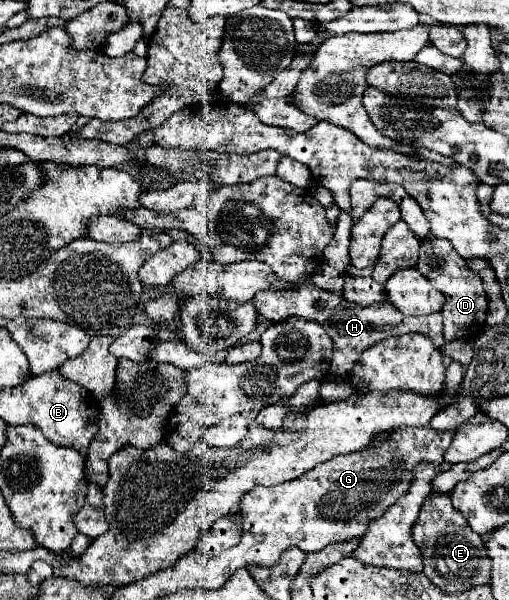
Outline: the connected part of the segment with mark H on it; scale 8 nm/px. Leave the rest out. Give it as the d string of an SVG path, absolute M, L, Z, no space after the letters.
M309 285L309 289L301 289L301 293L257 293L253 299L257 305L257 311L271 323L283 323L293 317L303 317L309 321L317 321L325 327L327 335L333 341L333 357L331 357L331 375L347 375L349 367L357 361L359 353L365 351L365 347L383 341L385 337L405 335L405 333L423 333L427 335L433 345L439 349L443 345L443 333L441 333L441 313L431 313L425 317L405 317L403 313L397 313L389 301L371 305L371 307L359 307L341 295L333 295L329 291L323 291L315 285Z

